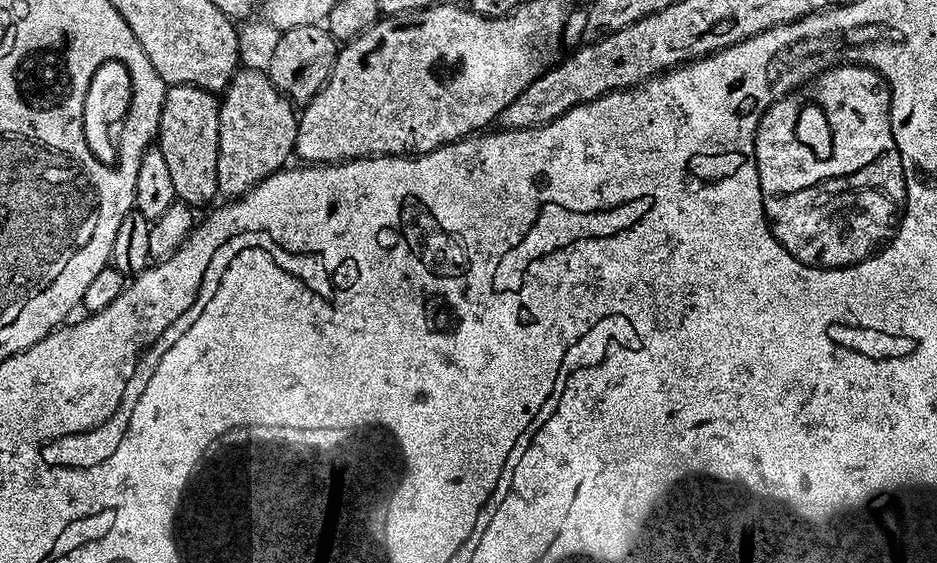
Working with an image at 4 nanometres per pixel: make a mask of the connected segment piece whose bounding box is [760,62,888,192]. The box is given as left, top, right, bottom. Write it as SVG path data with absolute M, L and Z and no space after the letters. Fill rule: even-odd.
M846 62L840 72L832 72L832 76L824 76L824 84L820 84L820 104L828 108L828 120L832 120L832 128L836 128L836 156L828 160L828 164L820 164L820 160L812 160L800 144L796 144L796 136L792 136L792 120L796 120L796 104L776 104L772 112L768 112L764 120L764 128L760 128L760 180L764 180L764 188L768 192L788 192L788 188L804 188L804 184L812 184L812 180L820 180L820 176L832 176L832 172L841 172L844 176L854 174L858 170L868 168L886 157L888 148L888 93L887 79L870 70L863 63Z

